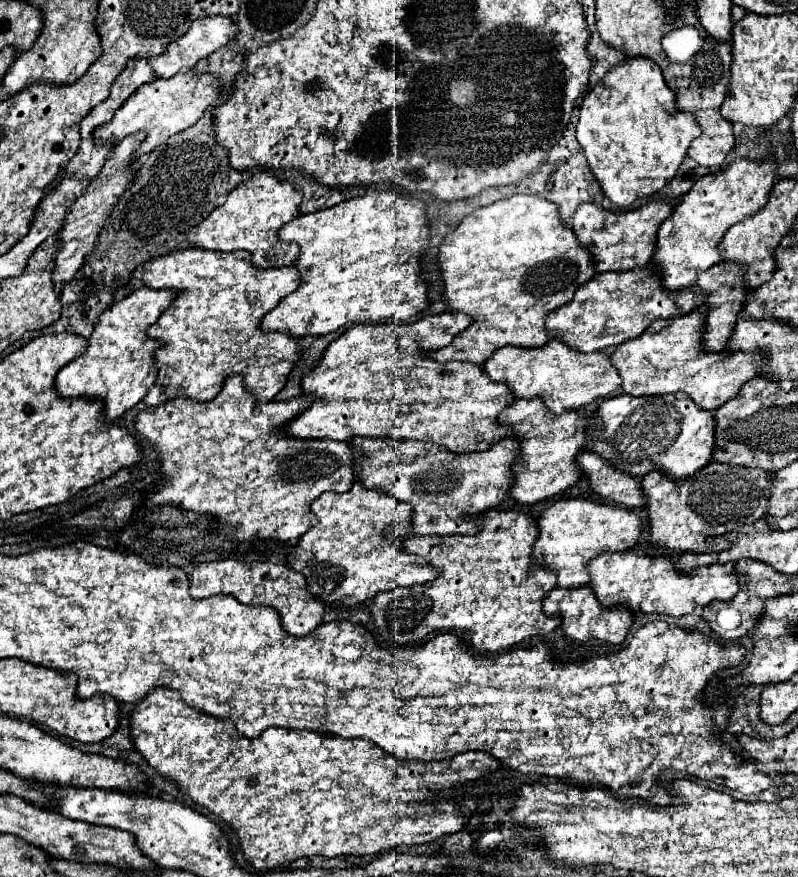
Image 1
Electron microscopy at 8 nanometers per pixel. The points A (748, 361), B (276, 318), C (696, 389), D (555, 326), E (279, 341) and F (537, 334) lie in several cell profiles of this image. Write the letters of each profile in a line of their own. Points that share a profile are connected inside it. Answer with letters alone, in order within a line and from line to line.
A C
B
D
E
F

